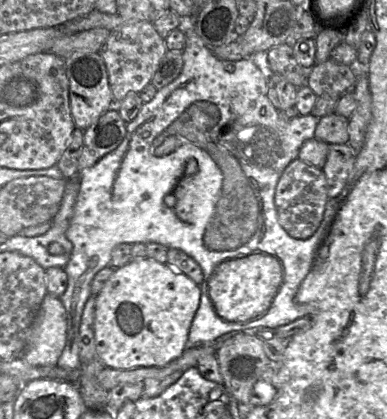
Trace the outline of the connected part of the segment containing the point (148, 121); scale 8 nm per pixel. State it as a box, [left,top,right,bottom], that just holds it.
[57,16,337,370]

